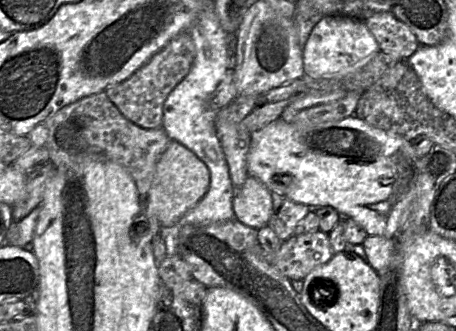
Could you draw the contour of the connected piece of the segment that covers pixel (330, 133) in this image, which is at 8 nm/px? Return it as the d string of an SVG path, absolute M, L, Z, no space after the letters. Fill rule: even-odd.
M356 116L347 117L339 121L324 122L315 125L296 124L293 120L284 120L279 118L251 135L249 150L247 153L247 169L249 176L257 178L271 192L277 192L294 202L309 206L331 206L343 217L351 217L355 220L370 236L394 237L401 219L401 196L407 190L409 182L412 178L416 159L418 158L416 158L409 140L371 126Z

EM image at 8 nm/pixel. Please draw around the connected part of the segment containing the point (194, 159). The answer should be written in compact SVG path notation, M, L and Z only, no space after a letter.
M171 140L157 161L146 199L147 210L162 227L173 226L204 197L209 186L210 172L206 164L179 142Z

